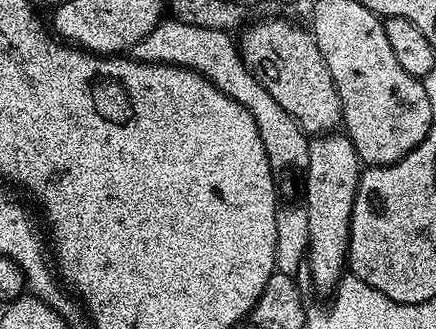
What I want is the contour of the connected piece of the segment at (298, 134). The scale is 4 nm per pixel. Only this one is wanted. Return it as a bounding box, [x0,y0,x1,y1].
[130,20,309,172]

